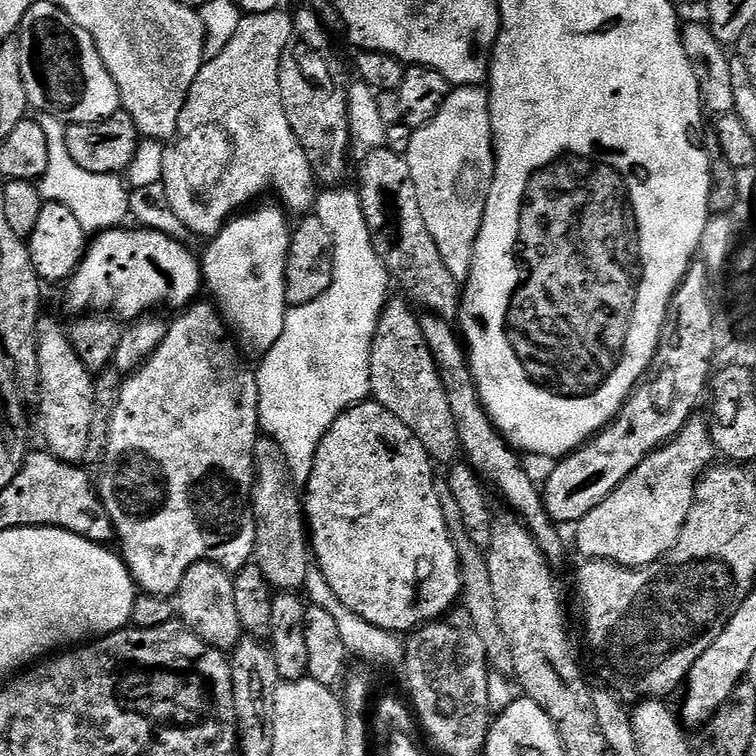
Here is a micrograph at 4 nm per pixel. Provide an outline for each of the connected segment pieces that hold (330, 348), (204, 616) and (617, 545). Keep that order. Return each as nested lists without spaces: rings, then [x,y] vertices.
[[[332,186],[324,190],[328,192],[321,191],[316,197],[316,207],[314,209],[315,216],[323,222],[326,226],[326,230],[332,232],[332,246],[334,249],[332,254],[332,262],[334,265],[332,270],[332,284],[326,290],[326,294],[314,298],[314,302],[289,307],[288,317],[284,319],[284,329],[278,338],[278,342],[274,342],[274,346],[269,352],[263,353],[261,360],[264,361],[261,362],[260,368],[257,367],[255,369],[258,390],[260,391],[261,429],[279,445],[285,460],[288,462],[289,473],[291,473],[293,477],[300,476],[300,478],[307,478],[307,476],[312,473],[318,446],[322,442],[324,435],[330,430],[330,426],[333,422],[336,421],[342,413],[353,408],[356,404],[365,403],[365,401],[372,396],[372,344],[376,339],[376,327],[380,324],[380,315],[383,314],[384,305],[387,304],[390,299],[390,293],[388,293],[388,284],[390,285],[388,265],[384,263],[378,251],[377,241],[372,241],[374,232],[373,229],[368,226],[368,215],[364,213],[363,199],[359,191],[352,189],[351,192],[350,189],[344,187],[345,186]]]
[[[203,560],[192,566],[184,575],[182,586],[174,597],[174,603],[179,623],[194,634],[198,634],[198,638],[202,638],[219,652],[230,654],[236,649],[238,642],[245,639],[246,633],[238,616],[238,605],[234,602],[234,579],[229,569],[223,568],[222,565]]]
[[[700,414],[693,415],[676,437],[650,453],[601,504],[594,506],[594,510],[575,525],[577,550],[588,560],[609,560],[626,568],[646,568],[663,561],[682,534],[682,526],[694,502],[696,484],[713,467],[715,460],[712,459],[717,456],[709,421],[704,421]]]

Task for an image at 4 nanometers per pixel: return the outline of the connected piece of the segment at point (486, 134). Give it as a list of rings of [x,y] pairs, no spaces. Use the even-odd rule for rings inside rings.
[[[480,86],[453,87],[436,117],[411,135],[406,159],[418,190],[422,218],[426,218],[426,230],[430,230],[430,238],[434,238],[450,274],[457,282],[467,281],[496,173],[487,91]]]

